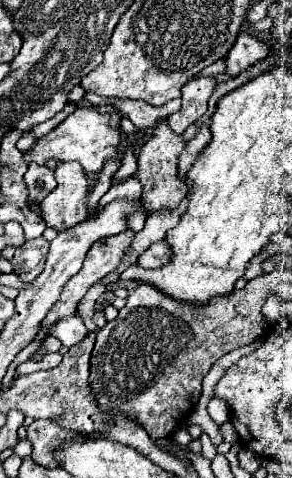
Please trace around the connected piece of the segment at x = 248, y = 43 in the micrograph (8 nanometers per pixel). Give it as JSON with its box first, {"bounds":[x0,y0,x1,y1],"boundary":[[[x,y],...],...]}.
{"bounds":[226,33,268,77],"boundary":[[[240,33],[234,47],[226,55],[226,73],[230,77],[238,77],[242,71],[256,65],[266,55],[268,55],[268,45],[266,43],[260,43],[252,35]]]}

